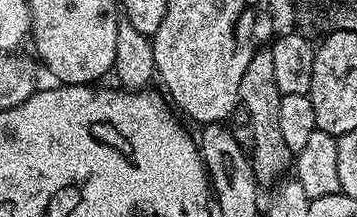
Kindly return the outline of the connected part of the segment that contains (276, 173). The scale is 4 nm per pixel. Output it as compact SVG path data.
M270 51L256 52L254 59L245 67L245 75L241 75L239 103L242 112L251 116L251 145L249 156L255 172L255 180L260 186L271 187L284 176L283 173L292 168L293 155L289 147L285 147L285 139L281 132L281 94L277 87L277 78L273 75L273 55Z

